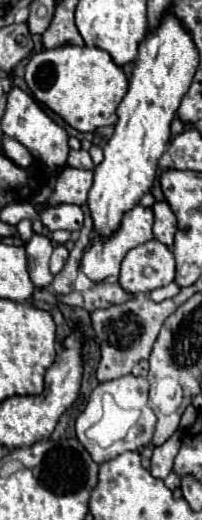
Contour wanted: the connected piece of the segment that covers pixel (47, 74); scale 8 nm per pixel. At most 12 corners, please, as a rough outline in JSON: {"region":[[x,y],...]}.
{"region":[[108,51],[32,55],[26,83],[80,133],[114,125],[128,91]]}

